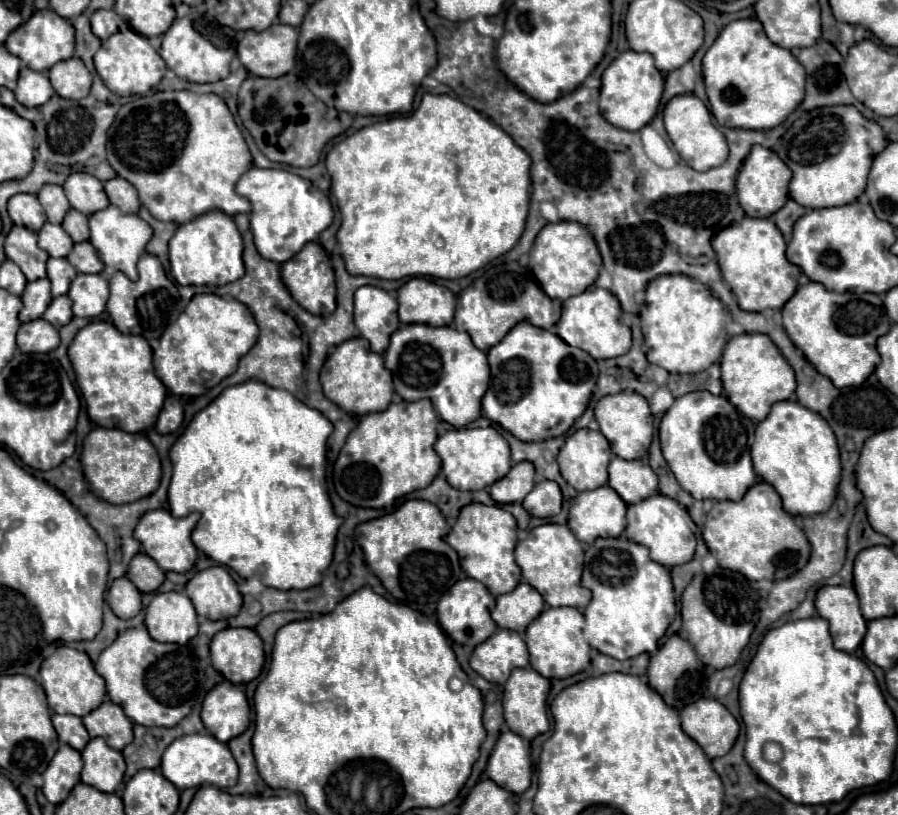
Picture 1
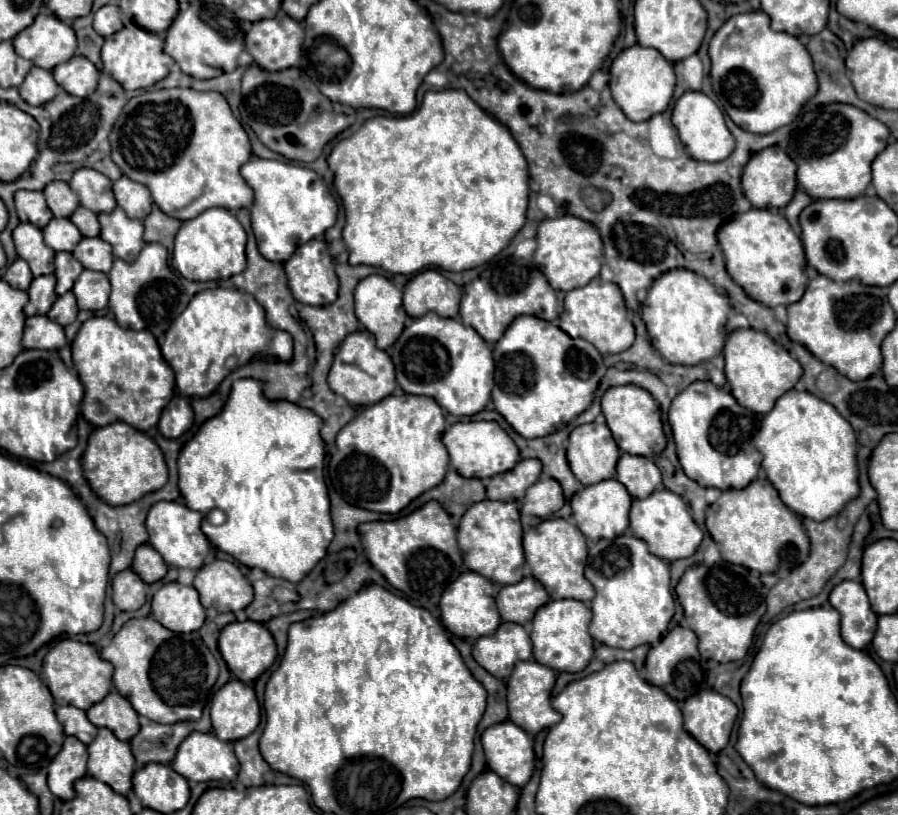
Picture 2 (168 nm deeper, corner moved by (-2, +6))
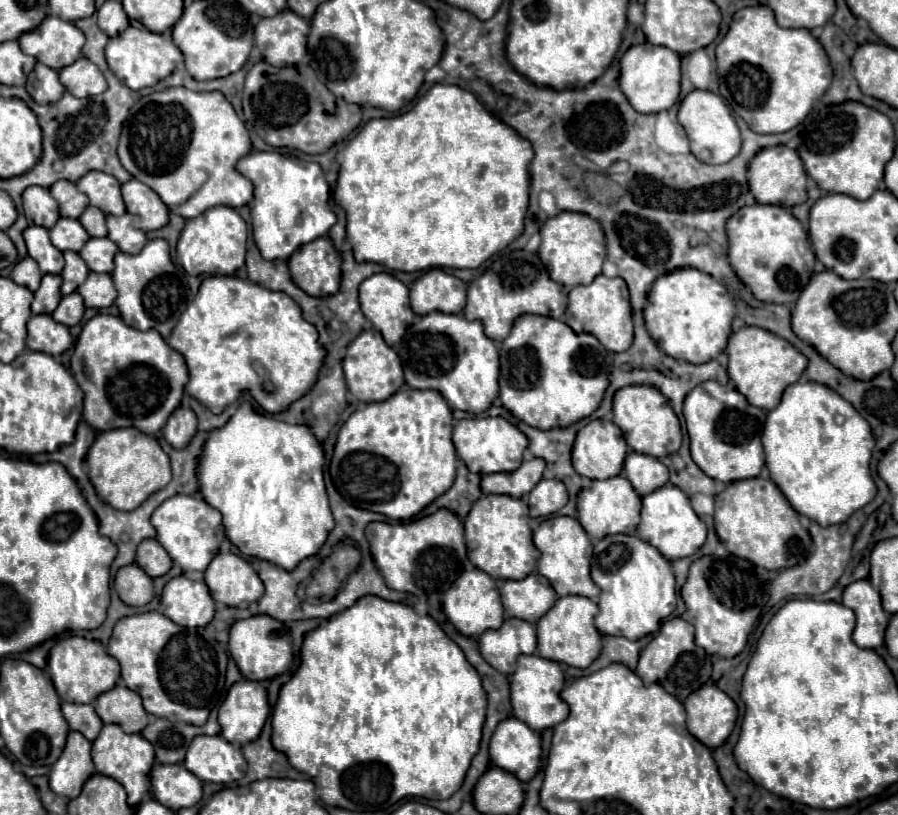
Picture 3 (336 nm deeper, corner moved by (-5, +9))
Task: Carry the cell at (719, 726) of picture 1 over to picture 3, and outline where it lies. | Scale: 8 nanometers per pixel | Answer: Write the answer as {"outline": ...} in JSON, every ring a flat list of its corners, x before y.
{"outline":[[711,680,685,700,687,730,707,748,719,748,735,728,737,704]]}

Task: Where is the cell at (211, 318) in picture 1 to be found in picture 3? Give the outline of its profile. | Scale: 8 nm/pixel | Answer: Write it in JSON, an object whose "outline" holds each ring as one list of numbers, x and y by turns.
{"outline":[[209,276,209,278,205,278,205,280,201,282,201,288,199,288,195,300,193,300,191,306,183,312,183,316,179,318,175,330,171,332,169,346,171,346,173,350,177,350,177,352,185,358,185,364,187,364,187,370,189,370,189,382,187,382,187,386,185,386,185,392,187,392,189,396,197,398,201,404,205,404,205,406,207,406,211,412,215,412,215,414,219,414,225,406,229,406,231,402,235,402,243,390,249,390,249,394,251,394,251,396,261,404,261,408,267,410,267,412,281,412,281,410,285,410,291,402,295,402,299,396,303,396,303,392,307,392,307,390,313,386,315,376,317,376,317,370,319,370,321,360,323,360,323,356,325,356,325,352,323,352,323,350,319,348,319,344,317,344,317,332,315,332,315,328,301,318,299,306,297,306,287,294,283,294,283,292,271,292,271,290,261,288,259,284,247,284,247,282,243,282,241,278,233,278,233,276]]}

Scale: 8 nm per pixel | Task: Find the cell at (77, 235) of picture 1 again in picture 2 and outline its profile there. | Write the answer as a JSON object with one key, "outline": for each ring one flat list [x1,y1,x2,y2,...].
{"outline":[[78,207,74,211,74,215,70,217,70,221,80,229,80,233,84,237,98,237,100,235,100,223,98,223,98,215,90,209]]}

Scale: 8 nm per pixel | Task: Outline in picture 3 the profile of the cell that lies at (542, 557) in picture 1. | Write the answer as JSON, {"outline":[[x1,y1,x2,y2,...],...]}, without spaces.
{"outline":[[553,516,547,518,539,524,537,530,533,530,533,544,539,550,539,560,537,560,537,572,543,574,557,596,567,596,567,594,579,594,587,598,597,598,599,588,591,580,589,574,589,554,591,554,591,540,583,526,571,518,571,516]]}

